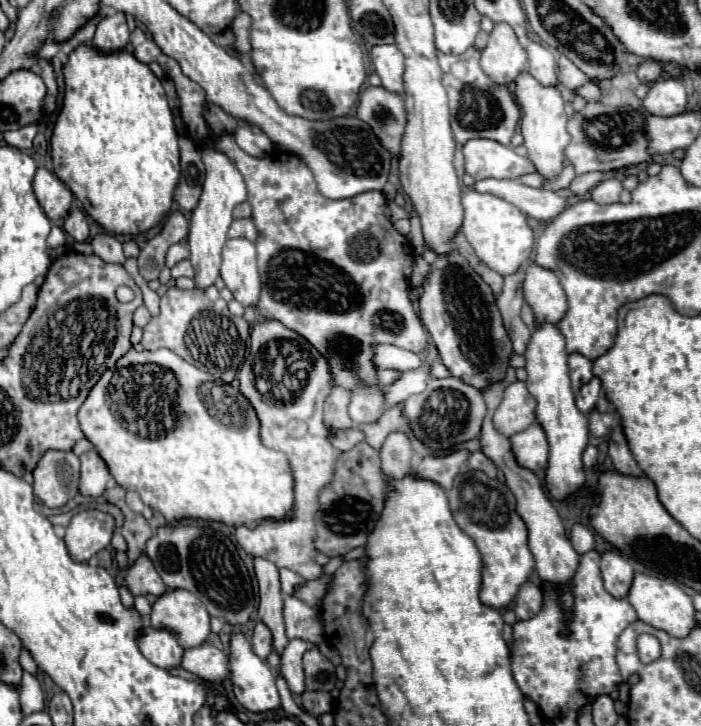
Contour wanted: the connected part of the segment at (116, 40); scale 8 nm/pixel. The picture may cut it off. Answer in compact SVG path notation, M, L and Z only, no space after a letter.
M111 12L97 24L97 32L93 38L93 46L99 50L121 50L129 42L129 26L123 12Z

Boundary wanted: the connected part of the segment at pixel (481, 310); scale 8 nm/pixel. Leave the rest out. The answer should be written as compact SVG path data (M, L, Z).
M457 250L439 256L431 264L419 300L419 310L421 322L435 342L441 362L449 368L451 376L461 378L479 390L505 376L507 360L511 356L511 340L495 306L495 294Z

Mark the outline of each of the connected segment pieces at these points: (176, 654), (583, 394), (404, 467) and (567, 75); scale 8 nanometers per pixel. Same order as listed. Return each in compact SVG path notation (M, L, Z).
M143 626L137 634L137 644L141 654L159 668L173 668L179 666L183 648L177 644L173 634L165 628L151 628Z
M593 378L591 382L587 382L581 392L577 394L577 408L587 414L595 408L597 404L597 398L599 398L599 392L601 392L601 380L599 378Z
M401 430L391 432L381 446L381 468L385 472L385 478L391 480L391 478L403 478L411 474L413 472L411 456L413 450L411 450L409 436Z
M559 56L559 78L561 78L561 84L565 88L569 88L569 90L575 90L577 86L581 86L581 84L585 84L589 80L589 76L585 72L581 72L565 56Z

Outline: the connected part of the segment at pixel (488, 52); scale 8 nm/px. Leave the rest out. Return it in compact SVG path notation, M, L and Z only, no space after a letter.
M501 22L501 24L495 24L495 28L491 30L489 42L481 54L481 68L497 84L511 84L527 68L527 50L519 44L519 38L509 24Z

